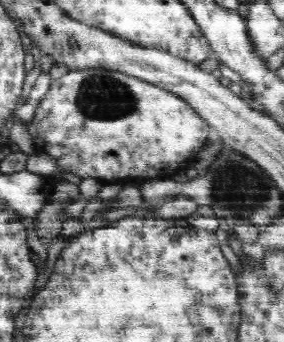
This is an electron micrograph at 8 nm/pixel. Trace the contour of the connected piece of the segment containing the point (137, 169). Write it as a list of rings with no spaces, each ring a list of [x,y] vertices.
[[[101,67],[70,70],[60,78],[52,80],[49,90],[38,104],[34,117],[28,122],[27,126],[37,150],[44,151],[49,154],[49,156],[53,156],[58,166],[65,171],[71,172],[71,174],[75,174],[75,176],[79,176],[82,179],[95,178],[100,181],[118,181],[124,183],[129,183],[129,180],[137,180],[137,178],[143,178],[143,180],[145,180],[145,178],[159,179],[163,175],[163,171],[167,170],[167,167],[178,171],[179,164],[183,164],[183,162],[189,160],[189,158],[194,159],[195,154],[202,150],[206,141],[213,135],[213,129],[201,118],[201,115],[197,114],[197,111],[180,96],[169,92],[168,89],[159,88],[157,85],[151,84],[148,81],[137,79],[135,76],[128,76],[123,72],[102,69]]]

